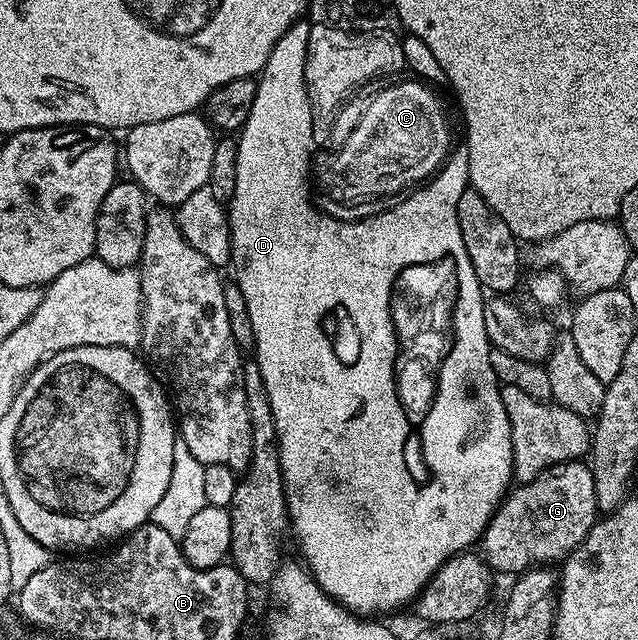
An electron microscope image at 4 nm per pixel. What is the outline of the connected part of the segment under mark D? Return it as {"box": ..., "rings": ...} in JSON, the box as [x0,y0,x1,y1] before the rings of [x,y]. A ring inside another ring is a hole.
{"box":[229,21,515,617],"rings":[[[297,21],[279,38],[277,45],[273,45],[267,63],[257,79],[257,97],[253,97],[253,109],[243,130],[237,135],[237,185],[229,200],[230,266],[235,267],[233,281],[239,286],[241,293],[245,293],[245,305],[249,305],[249,321],[253,321],[253,359],[261,369],[265,393],[269,393],[269,405],[277,429],[279,464],[283,470],[289,527],[292,532],[295,530],[295,539],[303,554],[302,562],[311,572],[315,584],[340,607],[360,617],[383,617],[379,615],[418,600],[419,592],[427,586],[430,579],[435,578],[435,574],[447,560],[474,548],[471,546],[474,543],[476,546],[482,540],[487,523],[495,516],[495,510],[512,486],[515,454],[511,448],[511,426],[505,413],[501,384],[493,373],[491,364],[492,345],[485,333],[485,292],[479,286],[477,273],[473,273],[469,253],[465,253],[465,241],[461,241],[461,225],[457,225],[457,201],[461,201],[461,193],[469,189],[469,153],[466,146],[456,146],[443,160],[442,167],[406,199],[401,200],[398,207],[390,207],[387,211],[370,215],[358,223],[343,223],[340,219],[324,215],[318,207],[309,205],[309,168],[313,162],[313,153],[309,149],[311,130],[307,124],[307,99],[303,99],[301,78],[303,47],[308,29],[306,21]],[[392,289],[397,289],[403,299],[411,299],[411,295],[423,295],[427,307],[431,307],[431,313],[427,315],[429,322],[423,323],[423,327],[431,327],[431,335],[435,335],[435,339],[439,339],[439,335],[447,335],[447,331],[455,331],[455,347],[451,347],[451,343],[431,343],[431,371],[427,371],[427,367],[419,367],[419,371],[415,371],[415,367],[407,363],[407,379],[403,379],[403,383],[399,383],[399,379],[391,375],[391,367],[395,367],[395,330],[379,331],[379,303],[390,304]]]}

